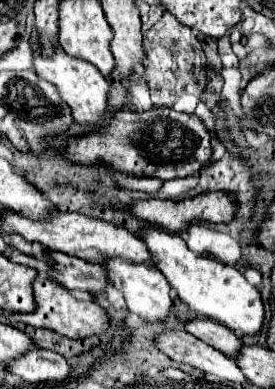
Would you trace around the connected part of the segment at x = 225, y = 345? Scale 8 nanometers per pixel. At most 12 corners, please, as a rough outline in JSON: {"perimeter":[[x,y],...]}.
{"perimeter":[[192,319],[188,333],[236,357],[244,345],[232,329],[208,319]]}

